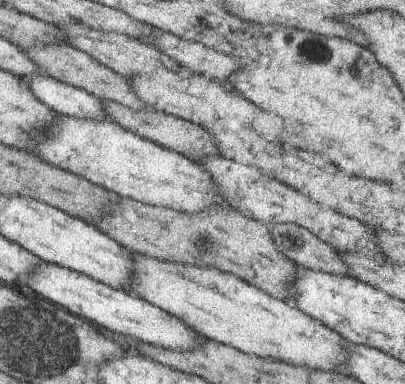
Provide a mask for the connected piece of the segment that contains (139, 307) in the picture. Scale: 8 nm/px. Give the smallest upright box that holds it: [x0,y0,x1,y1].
[25,263,204,352]

